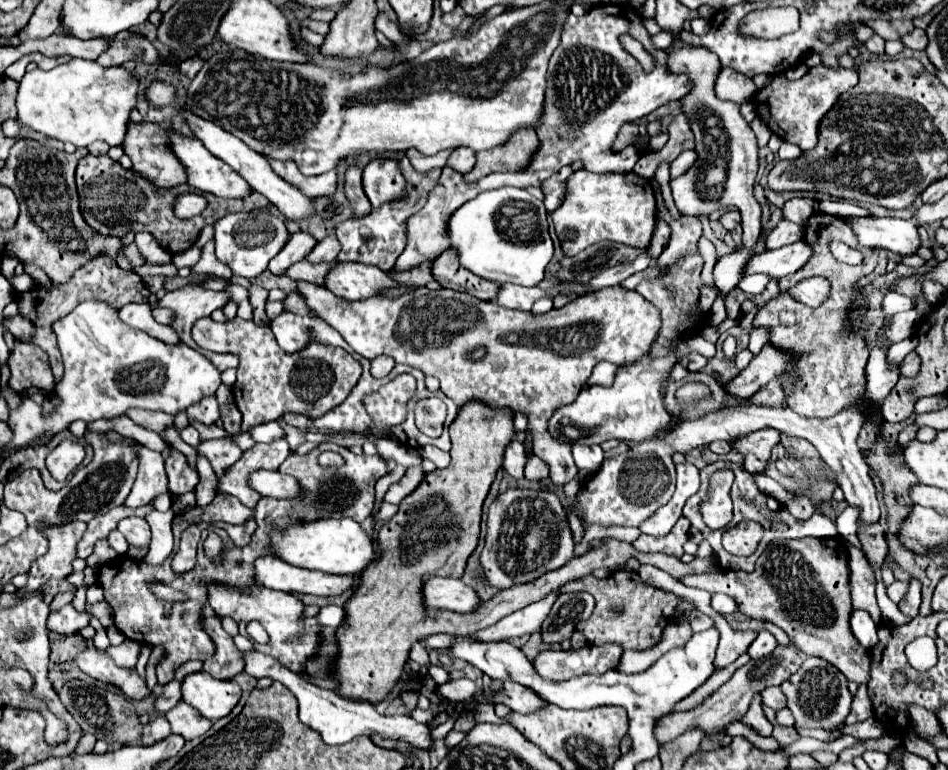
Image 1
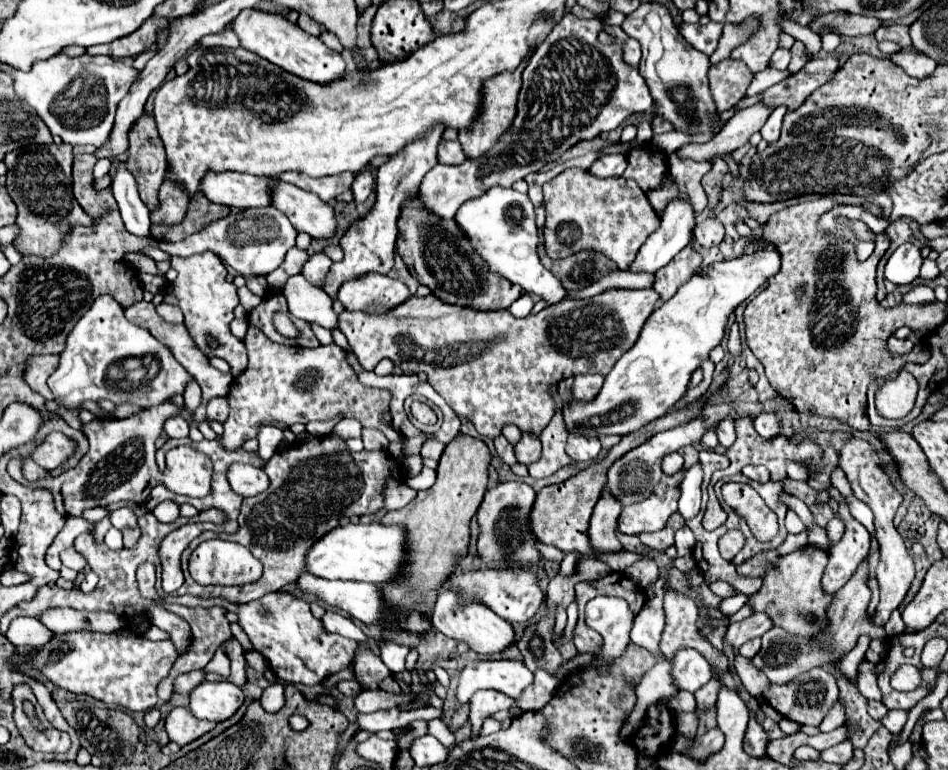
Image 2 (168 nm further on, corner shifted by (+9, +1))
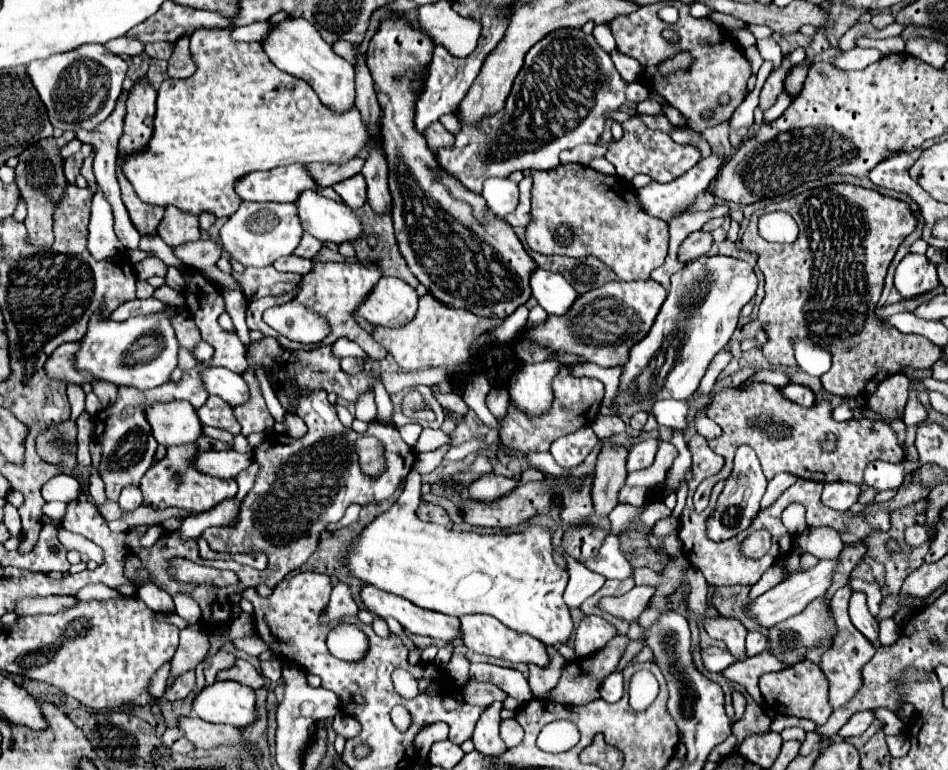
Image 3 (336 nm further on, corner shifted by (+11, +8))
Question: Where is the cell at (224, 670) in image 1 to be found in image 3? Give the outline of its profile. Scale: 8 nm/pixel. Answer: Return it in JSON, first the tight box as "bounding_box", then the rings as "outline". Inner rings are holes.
{"bounding_box":[217,658,265,690],"outline":[[[241,658],[237,660],[237,664],[235,664],[231,670],[219,672],[219,674],[217,674],[217,680],[233,680],[233,682],[241,682],[241,684],[251,686],[253,690],[265,686],[263,676],[261,676],[247,660],[241,660]]]}

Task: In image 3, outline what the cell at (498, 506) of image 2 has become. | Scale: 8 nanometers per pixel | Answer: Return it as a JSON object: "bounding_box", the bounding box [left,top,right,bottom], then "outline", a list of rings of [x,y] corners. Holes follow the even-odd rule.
{"bounding_box":[469,474,517,500],"outline":[[[483,474],[475,482],[469,484],[469,496],[473,500],[497,500],[499,496],[511,492],[517,482],[513,478],[501,476],[501,474]]]}

